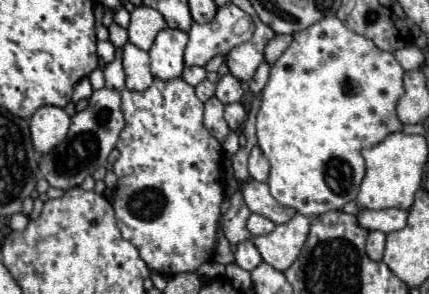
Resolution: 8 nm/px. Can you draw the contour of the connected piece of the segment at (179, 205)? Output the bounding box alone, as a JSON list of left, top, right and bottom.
[113,78,225,278]

